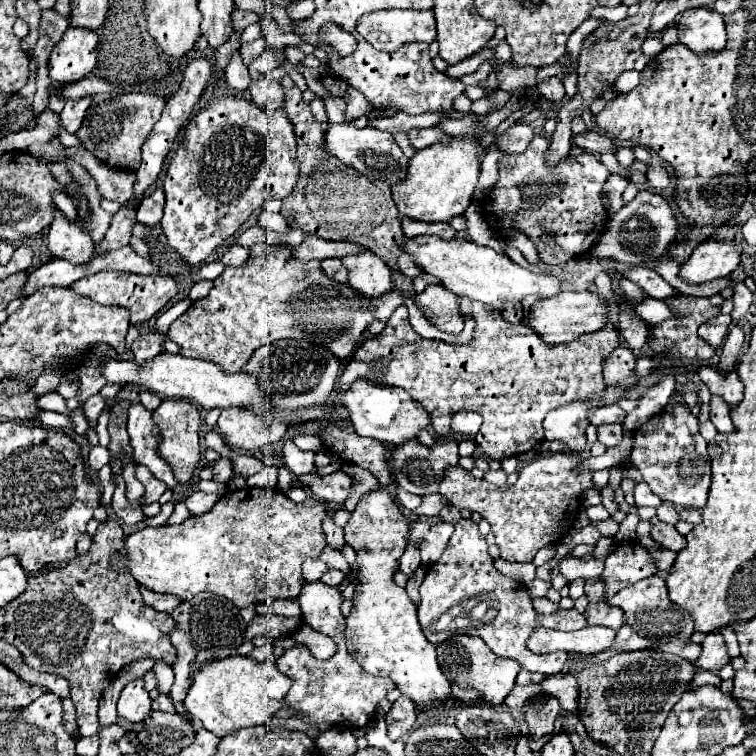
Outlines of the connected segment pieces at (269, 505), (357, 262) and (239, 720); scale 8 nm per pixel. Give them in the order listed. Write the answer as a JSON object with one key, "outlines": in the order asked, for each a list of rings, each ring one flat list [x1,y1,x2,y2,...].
{"outlines":[[[242,488,222,496,210,512,190,516,182,524,164,524,128,534,124,538,124,554,118,552,112,556,110,570,116,574,130,572,140,586,180,596,180,600,190,600,198,592,212,592,226,596,238,608,244,608,276,598,296,598,300,594,300,584,304,584,302,564,318,558,326,548,322,532,324,518,324,502,312,496,308,496,302,504,296,504,276,488]],[[364,252,358,256,346,256,342,262,350,270,348,284,358,292,380,298,392,290,392,270,376,254]],[[246,656,208,660,200,664,198,670,190,672,190,688,184,698,184,708,194,720,200,720,206,730,224,738,232,730,266,724,274,712,282,708,282,698,290,686,292,680,268,662,256,662]]]}

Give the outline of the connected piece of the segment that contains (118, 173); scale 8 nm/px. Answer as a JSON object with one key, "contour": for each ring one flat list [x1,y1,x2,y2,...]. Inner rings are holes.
{"contour":[[68,148,68,156,84,170,88,170,88,174,96,180,98,192,104,200,116,200,122,204,128,202,128,198,132,196,132,184,136,180,134,172,108,168,86,148]]}

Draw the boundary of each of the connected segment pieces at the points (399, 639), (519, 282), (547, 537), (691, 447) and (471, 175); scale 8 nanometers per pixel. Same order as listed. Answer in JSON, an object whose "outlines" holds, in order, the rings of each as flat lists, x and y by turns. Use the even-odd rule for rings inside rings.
{"outlines":[[[384,486,366,492,360,498,356,510,352,512,348,524,344,526,346,544,350,544,356,552,358,584,360,584,358,592,354,596,354,610,346,618,346,644,348,644,348,652,354,654,354,658,360,662,360,666,366,672,370,672,372,676,390,678,404,696,412,698,412,702,416,704,416,708,422,714,430,716,430,712,434,712,452,694,452,686,442,676,442,670,436,662,436,646,432,642,428,642,420,630,416,606,408,598,406,590,398,588,392,580,392,574,398,570,400,556,408,544,408,532,410,530,408,530,408,522,406,522,404,514,400,512,398,504,394,502,394,498,388,494,388,490]],[[420,236,404,242,404,250,412,252,416,264,424,268,428,274,442,280,442,284,452,290,454,294,468,296,472,300,478,300,482,304,492,306,494,310,502,312,504,304,522,304,526,296,538,296,538,298,550,298,560,294,560,280,554,276,538,276,514,260,510,260,506,254,498,254,492,248,478,246,472,240,466,238,452,238,452,240,438,240,436,236]],[[566,452,562,454,550,454,533,462,528,466,524,466,520,470,518,482,512,486,512,490,504,490,504,486,494,486,490,482,486,482,484,478,474,478,468,470,456,466,450,468,448,474,444,476,442,484,440,484,440,494,446,496,446,500,456,506,456,508,468,508,472,512,480,512,482,518,486,518,492,526,492,532,496,534,496,544,500,546,500,558,508,560,508,562,532,562,536,552,548,544,558,542,566,528,572,528,572,522,576,520,576,512,580,506,580,494,588,488,592,488,592,476,576,476,574,468,580,464,578,460,580,456,568,456]],[[674,392,674,404,662,410,664,414,652,416,640,430,634,432,634,448,630,454,630,464,640,470,644,482,662,500,676,506,704,508,710,488,710,456,708,442,700,434,698,418,692,416,690,408,684,404,682,394]],[[494,130,484,134,482,142,468,142,454,138,450,144,434,144,410,158,408,176,392,186,392,198,400,210,400,216,420,222,448,222,460,216,472,202,472,194,480,174,480,162,476,154,494,142]]]}

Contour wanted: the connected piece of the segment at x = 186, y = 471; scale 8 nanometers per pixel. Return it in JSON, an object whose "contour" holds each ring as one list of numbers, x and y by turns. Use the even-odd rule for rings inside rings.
{"contour":[[164,400,156,410,152,410,152,420,154,424,158,426,160,434,162,434,162,458,170,464,170,468,173,470,173,474,179,483,186,483,196,472,196,464,200,462,200,436,198,436,198,430,200,430,200,412,194,404,186,402,186,400]]}

